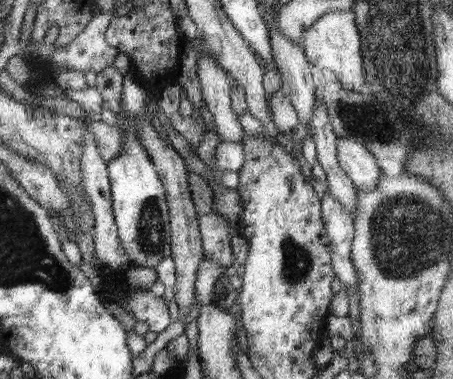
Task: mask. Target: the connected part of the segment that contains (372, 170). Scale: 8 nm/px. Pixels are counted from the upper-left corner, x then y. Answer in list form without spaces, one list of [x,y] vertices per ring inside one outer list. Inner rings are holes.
[[[355,135],[338,137],[337,157],[339,165],[357,189],[370,192],[376,188],[381,173],[377,158]]]

